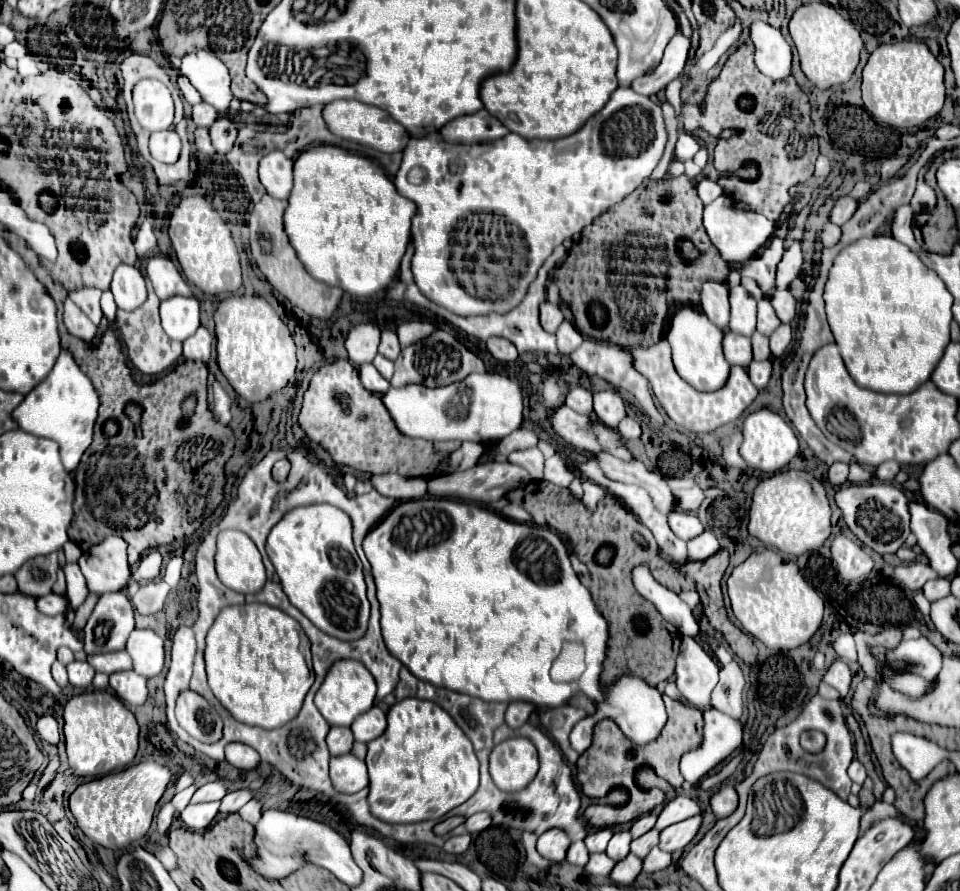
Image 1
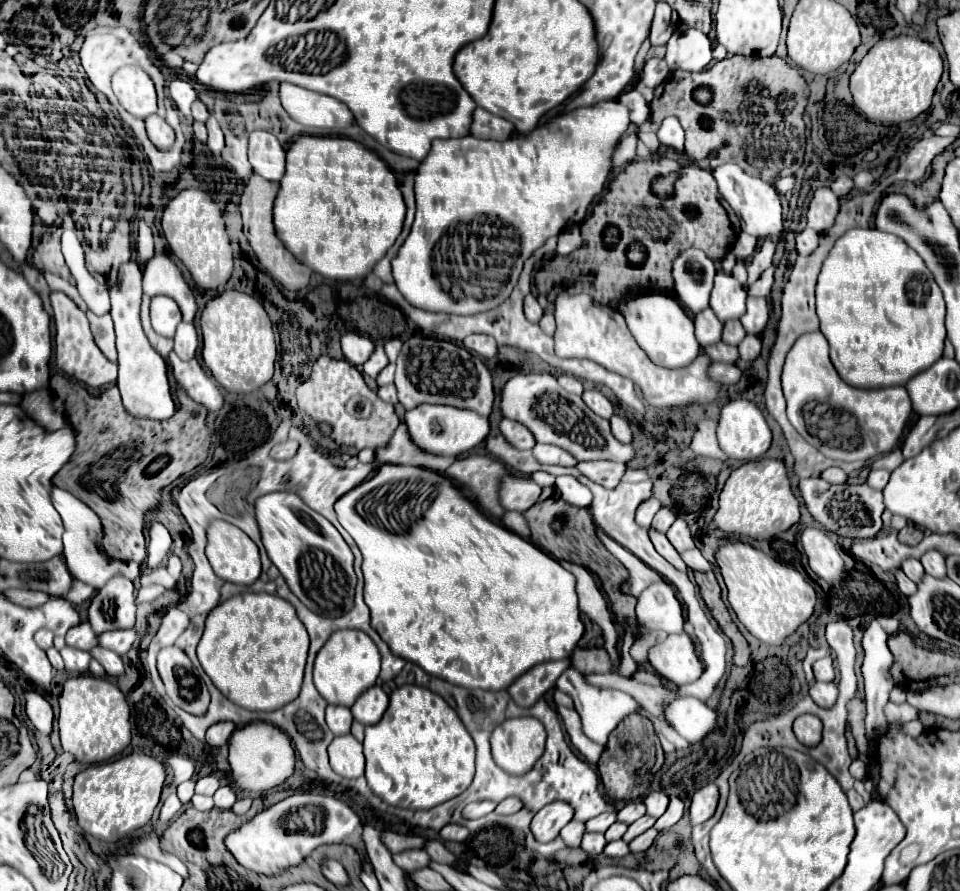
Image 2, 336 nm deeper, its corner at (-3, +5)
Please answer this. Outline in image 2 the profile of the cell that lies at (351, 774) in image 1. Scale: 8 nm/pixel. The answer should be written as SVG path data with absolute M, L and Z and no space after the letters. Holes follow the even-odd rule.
M353 735L335 737L329 745L329 759L333 771L347 779L357 779L365 771L363 747Z

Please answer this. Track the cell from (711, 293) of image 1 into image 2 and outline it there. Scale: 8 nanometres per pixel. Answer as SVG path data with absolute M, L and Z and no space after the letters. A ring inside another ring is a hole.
M685 249L673 259L673 291L689 313L709 307L715 265L701 249Z

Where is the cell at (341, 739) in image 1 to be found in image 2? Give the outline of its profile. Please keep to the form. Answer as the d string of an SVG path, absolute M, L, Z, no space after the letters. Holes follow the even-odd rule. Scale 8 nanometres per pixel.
M337 705L327 707L325 719L327 719L327 725L333 735L347 735L351 729L351 723L353 723L351 711L347 707L337 707Z

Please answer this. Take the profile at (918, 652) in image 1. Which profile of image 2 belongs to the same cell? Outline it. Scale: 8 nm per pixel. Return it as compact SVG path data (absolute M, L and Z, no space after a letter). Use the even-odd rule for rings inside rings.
M871 621L867 627L865 627L865 633L863 633L863 639L861 639L861 645L863 645L863 651L865 651L865 657L863 657L863 665L861 665L861 673L863 673L863 681L865 681L865 703L867 703L867 717L865 717L865 729L867 729L867 737L869 739L875 739L879 737L881 733L884 733L887 729L888 720L883 715L883 705L889 701L889 691L895 687L895 681L891 679L889 675L889 667L893 663L893 655L891 651L887 649L887 639L889 635L881 629L881 625L877 621Z

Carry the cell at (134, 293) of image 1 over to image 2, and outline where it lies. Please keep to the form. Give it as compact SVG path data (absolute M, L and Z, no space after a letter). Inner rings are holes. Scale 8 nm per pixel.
M127 261L119 269L117 285L111 287L111 317L115 323L117 335L117 353L119 353L119 375L117 387L121 391L121 399L125 409L135 417L145 419L169 419L175 415L175 403L171 399L171 387L167 379L167 365L165 359L149 345L141 321L139 321L139 307L141 307L141 269L135 261Z

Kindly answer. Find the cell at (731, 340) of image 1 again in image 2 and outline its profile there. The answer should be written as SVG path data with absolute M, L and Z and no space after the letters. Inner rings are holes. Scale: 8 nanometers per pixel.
M703 309L703 313L697 313L693 317L693 323L695 323L695 337L701 347L721 341L723 323L715 317L715 313L711 309Z

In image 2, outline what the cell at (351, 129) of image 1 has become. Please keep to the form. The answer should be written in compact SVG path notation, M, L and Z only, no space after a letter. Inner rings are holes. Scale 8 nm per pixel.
M279 83L279 99L289 117L307 127L349 127L353 123L351 111L341 101L293 83Z

